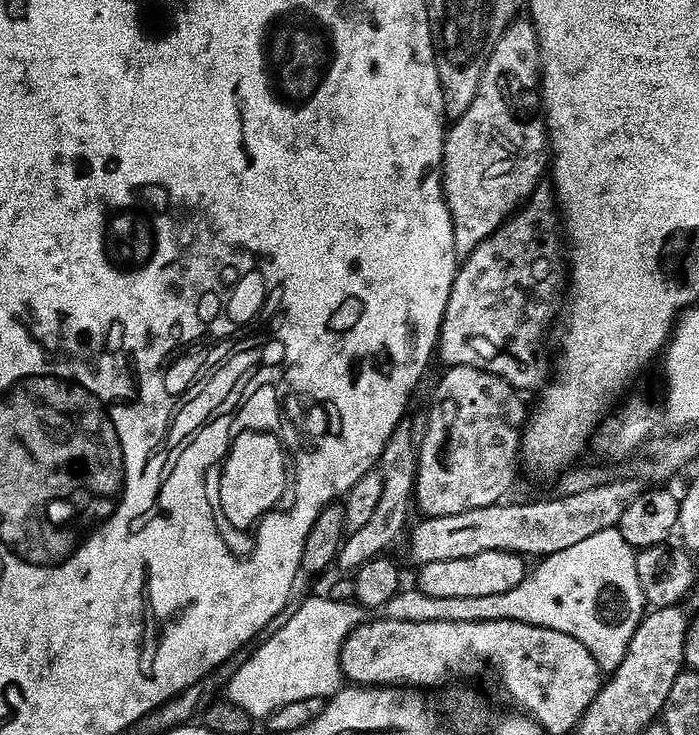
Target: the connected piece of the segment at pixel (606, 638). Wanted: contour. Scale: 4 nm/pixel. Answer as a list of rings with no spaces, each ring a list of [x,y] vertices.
[[[619,527],[598,530],[598,534],[590,534],[590,538],[583,542],[577,542],[566,550],[558,550],[543,557],[537,563],[540,565],[533,572],[531,569],[512,592],[504,593],[503,615],[534,626],[562,630],[562,634],[578,638],[578,642],[582,642],[582,646],[590,650],[600,669],[614,669],[622,662],[634,630],[646,615],[646,601],[642,594],[642,586],[638,582],[636,554],[637,549],[630,547],[626,538],[622,538]]]

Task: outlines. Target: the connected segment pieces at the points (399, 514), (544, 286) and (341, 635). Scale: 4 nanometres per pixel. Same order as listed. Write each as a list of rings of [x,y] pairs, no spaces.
[[[400,423],[390,434],[390,442],[380,455],[379,469],[382,474],[382,498],[374,510],[373,516],[366,521],[362,530],[354,530],[344,537],[344,544],[336,555],[335,567],[341,568],[341,573],[352,574],[356,569],[370,562],[375,556],[387,553],[388,547],[399,538],[405,535],[404,523],[408,520],[408,507],[411,509],[414,504],[414,487],[416,483],[416,459],[418,457],[418,444],[413,438],[412,432],[407,428],[407,423]]]
[[[537,186],[502,227],[463,257],[440,327],[441,365],[474,366],[510,382],[517,390],[540,390],[549,383],[550,356],[548,360],[544,339],[552,319],[558,316],[556,292],[563,293],[566,288],[561,232],[555,191]]]
[[[326,594],[312,596],[309,600],[302,601],[296,609],[294,608],[288,612],[288,621],[278,631],[265,635],[251,649],[253,652],[237,666],[236,673],[228,680],[226,699],[235,706],[240,706],[246,714],[253,718],[259,718],[259,716],[266,718],[274,710],[278,710],[278,706],[298,702],[298,698],[318,698],[319,696],[331,698],[335,696],[342,687],[340,675],[342,642],[350,634],[352,628],[357,628],[366,619],[365,609],[361,608],[359,604],[347,600],[331,600]]]

